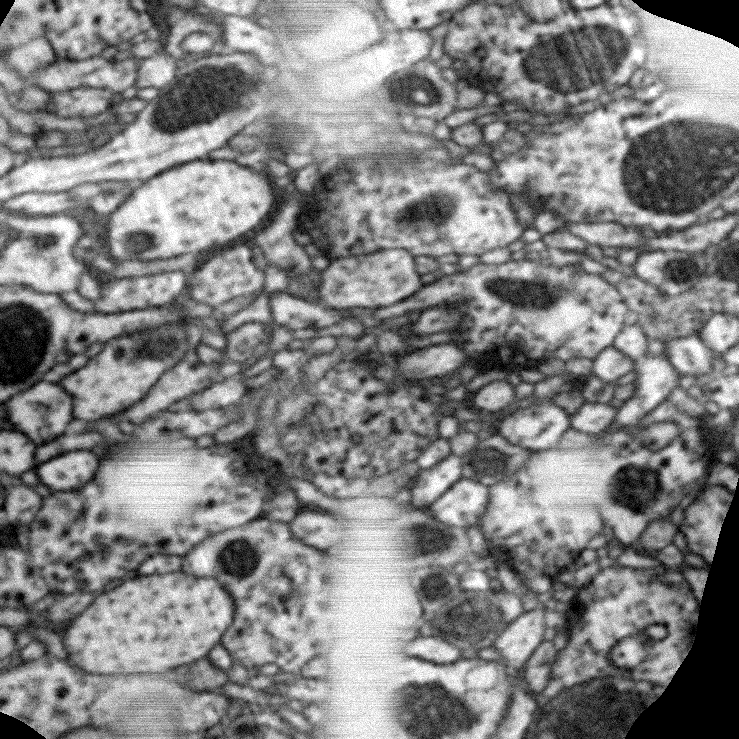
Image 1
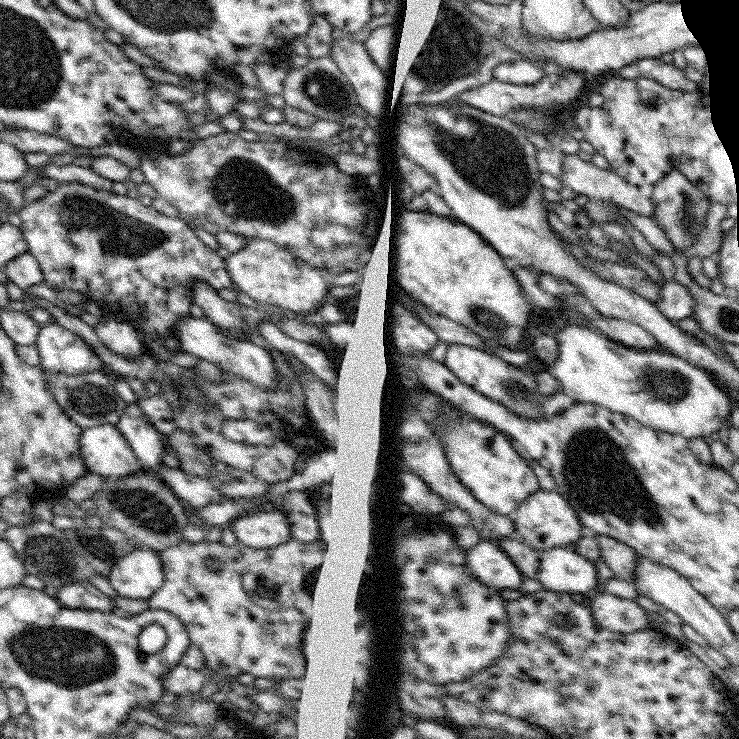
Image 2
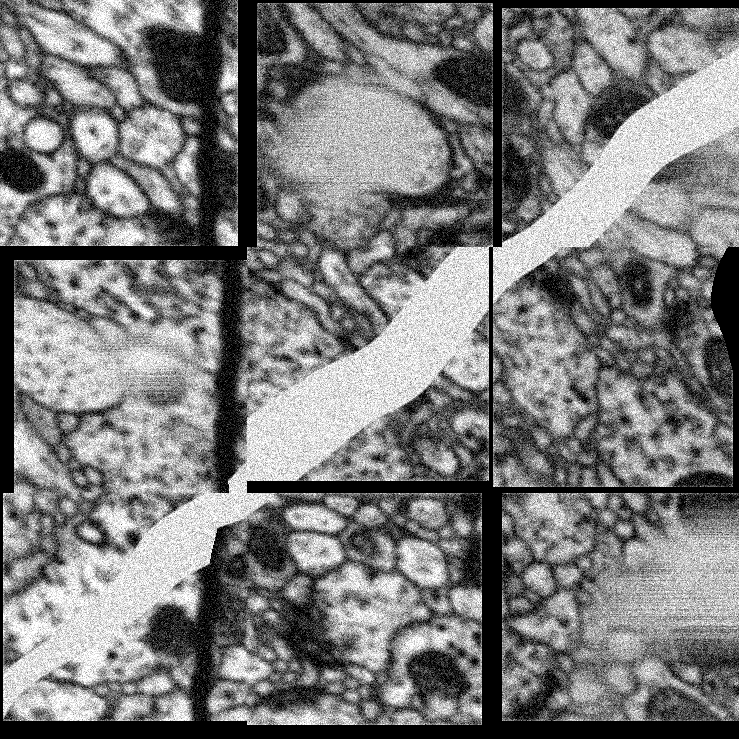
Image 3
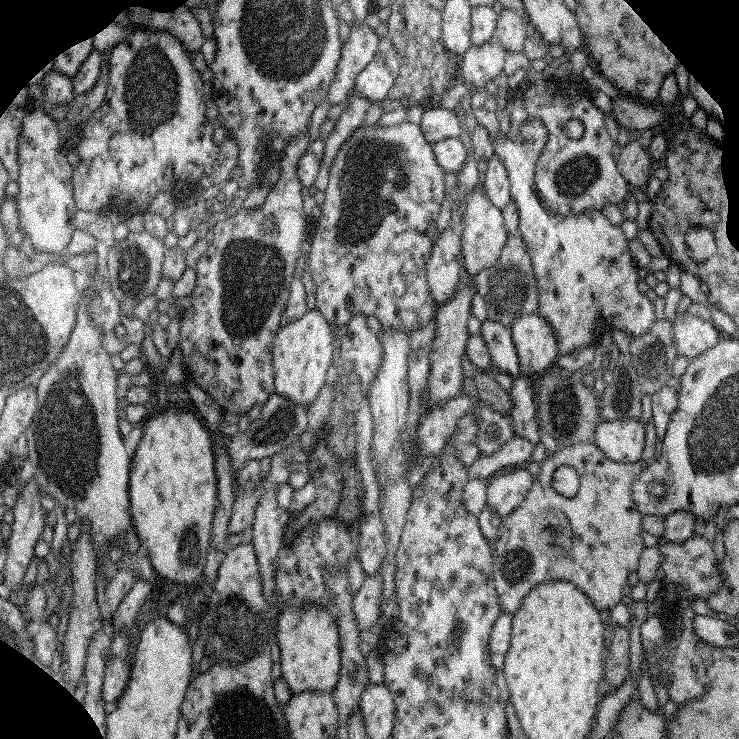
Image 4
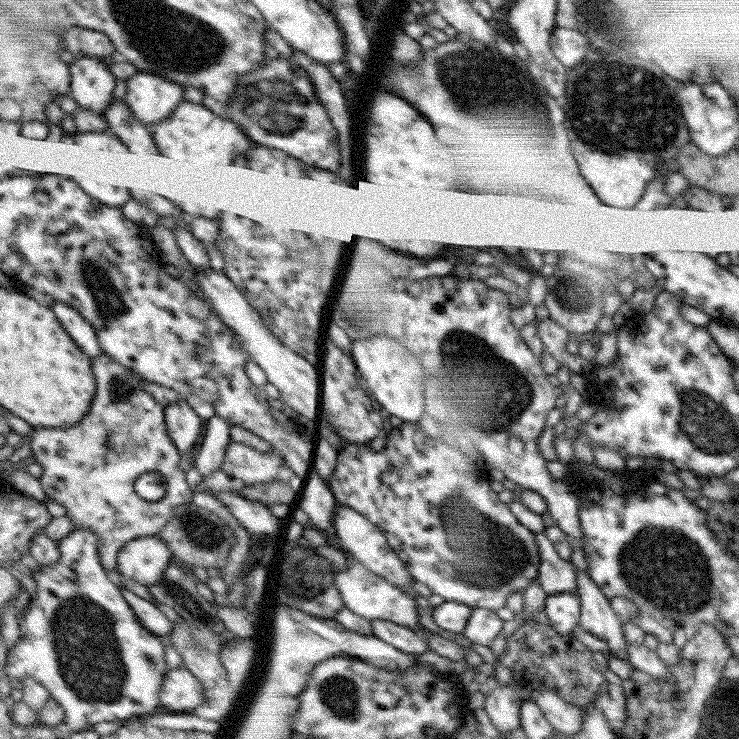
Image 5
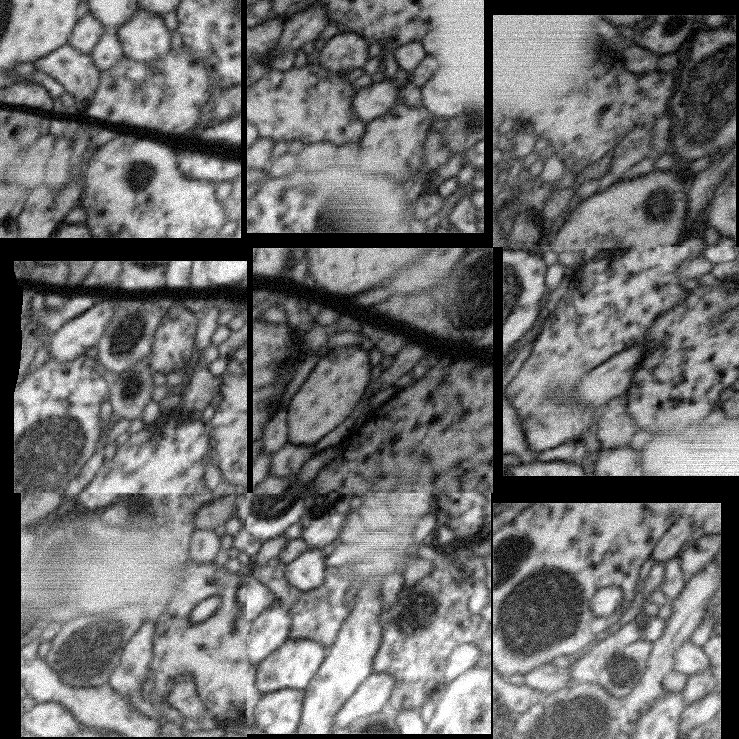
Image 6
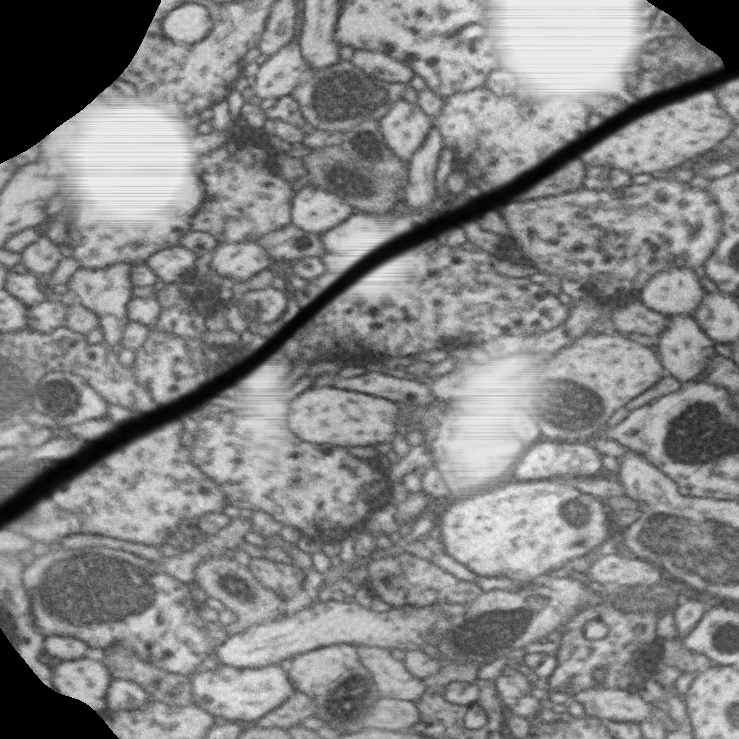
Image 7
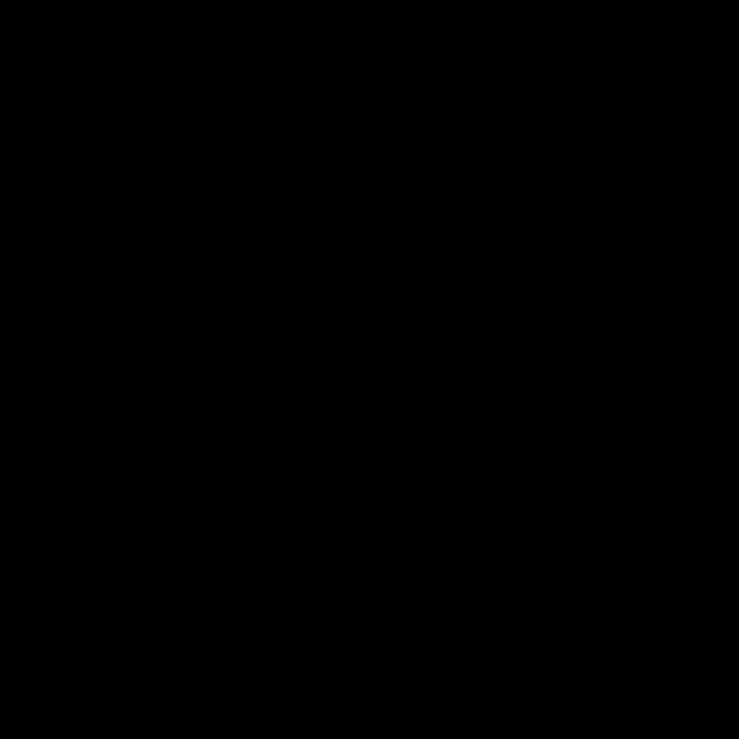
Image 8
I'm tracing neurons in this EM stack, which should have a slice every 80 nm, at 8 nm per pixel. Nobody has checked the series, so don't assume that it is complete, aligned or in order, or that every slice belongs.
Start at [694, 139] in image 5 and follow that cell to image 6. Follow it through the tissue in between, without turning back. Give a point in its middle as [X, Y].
[278, 714]

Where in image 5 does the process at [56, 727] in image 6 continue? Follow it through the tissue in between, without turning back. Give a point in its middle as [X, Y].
[184, 693]

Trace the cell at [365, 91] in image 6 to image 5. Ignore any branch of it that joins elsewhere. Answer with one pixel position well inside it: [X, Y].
[373, 596]

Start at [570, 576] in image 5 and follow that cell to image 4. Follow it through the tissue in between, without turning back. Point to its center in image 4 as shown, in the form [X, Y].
[353, 118]

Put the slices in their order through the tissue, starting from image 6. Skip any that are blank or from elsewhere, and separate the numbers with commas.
6, 7, 3, 1, 2, 4, 5

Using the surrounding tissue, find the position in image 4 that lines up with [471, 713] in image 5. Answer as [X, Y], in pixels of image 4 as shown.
[515, 76]

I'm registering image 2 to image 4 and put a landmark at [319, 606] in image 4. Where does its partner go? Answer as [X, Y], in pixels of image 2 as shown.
[457, 453]

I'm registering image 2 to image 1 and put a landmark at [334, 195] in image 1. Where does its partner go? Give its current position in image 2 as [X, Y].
[355, 212]

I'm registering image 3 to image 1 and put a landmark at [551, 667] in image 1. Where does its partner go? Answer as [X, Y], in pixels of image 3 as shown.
[234, 704]

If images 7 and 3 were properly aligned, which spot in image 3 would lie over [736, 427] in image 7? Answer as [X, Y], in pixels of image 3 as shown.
[161, 55]

